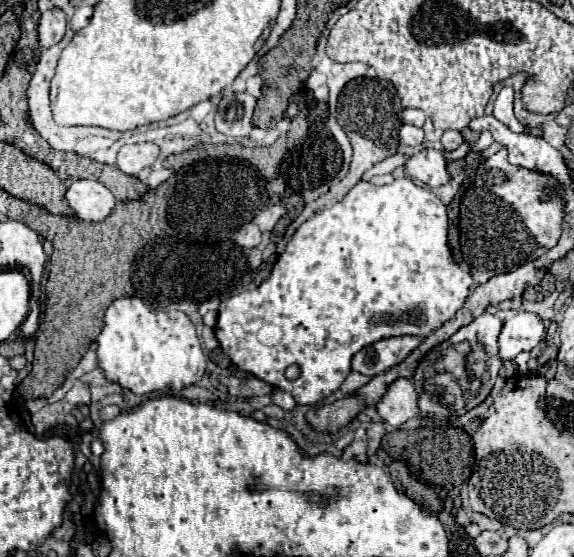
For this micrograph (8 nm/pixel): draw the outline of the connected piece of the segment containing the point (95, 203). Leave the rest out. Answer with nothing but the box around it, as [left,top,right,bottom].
[64,179,116,221]

